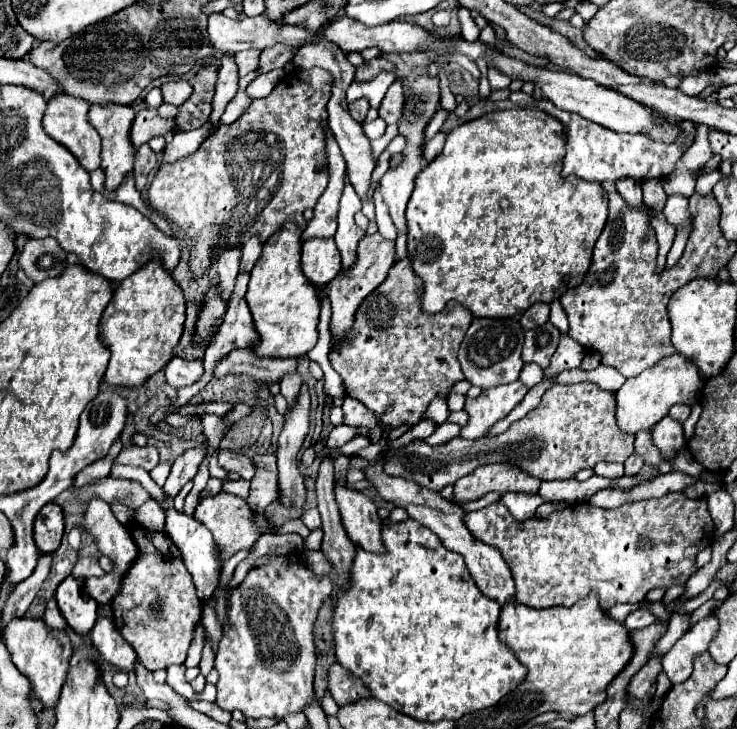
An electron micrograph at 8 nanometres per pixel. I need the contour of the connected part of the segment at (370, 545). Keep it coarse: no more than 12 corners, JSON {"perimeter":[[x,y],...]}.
{"perimeter":[[336,485],[352,543],[382,555],[382,519],[366,495]]}

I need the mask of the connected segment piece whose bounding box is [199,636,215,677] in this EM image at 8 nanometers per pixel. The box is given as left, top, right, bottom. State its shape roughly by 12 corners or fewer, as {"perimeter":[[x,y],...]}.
{"perimeter":[[210,638],[206,641],[199,664],[205,677],[214,667],[215,654],[211,649]]}

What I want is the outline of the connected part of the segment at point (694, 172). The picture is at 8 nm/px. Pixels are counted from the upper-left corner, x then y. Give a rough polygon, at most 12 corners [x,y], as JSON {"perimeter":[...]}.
{"perimeter":[[696,123],[696,141],[662,179],[668,195],[690,197],[712,149],[708,127]]}

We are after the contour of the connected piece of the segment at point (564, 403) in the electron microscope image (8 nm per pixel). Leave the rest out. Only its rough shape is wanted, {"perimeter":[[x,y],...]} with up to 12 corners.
{"perimeter":[[552,385],[496,437],[388,449],[388,475],[440,491],[484,463],[572,479],[624,463],[612,391]]}

